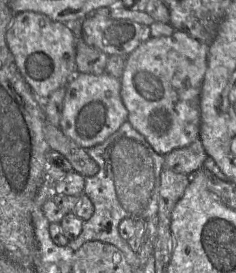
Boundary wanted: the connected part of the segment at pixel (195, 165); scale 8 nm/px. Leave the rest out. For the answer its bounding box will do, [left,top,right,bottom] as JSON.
[164,138,208,176]

